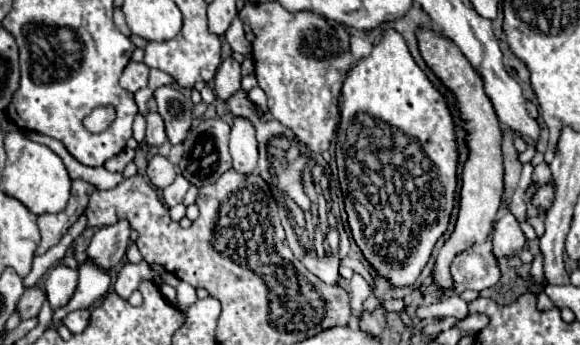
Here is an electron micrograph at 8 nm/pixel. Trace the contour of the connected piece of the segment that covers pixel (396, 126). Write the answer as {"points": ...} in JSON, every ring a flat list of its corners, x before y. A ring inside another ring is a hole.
{"points":[[387,30,383,40,375,44,371,56,359,60,347,74,335,152,345,212,355,244,363,250,371,268,377,266,375,272,393,288,413,286,425,268,433,246,449,226,455,208,459,150,447,98,417,66,403,36,395,30],[357,180,365,186,357,188]]}

